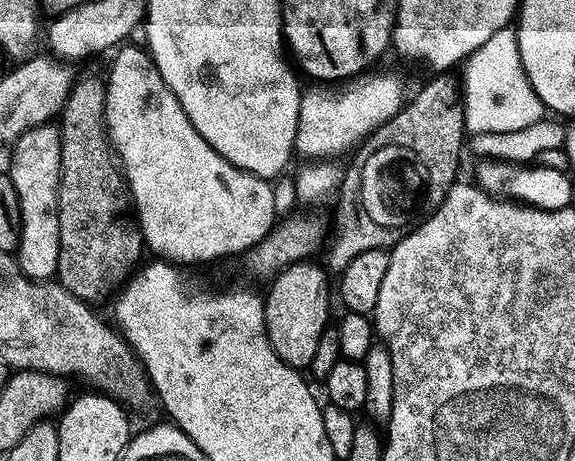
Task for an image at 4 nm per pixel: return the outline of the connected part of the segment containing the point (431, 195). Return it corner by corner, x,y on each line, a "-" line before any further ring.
439,74
431,80
415,97
408,99
397,115
389,118
379,128
366,137
367,152
375,152
385,146
401,146
404,150
413,150
413,155
423,165
425,181
425,204
434,210
441,206
452,184
456,183
459,172
459,155
465,152
465,125
463,123
463,106
461,92
450,80
450,75

